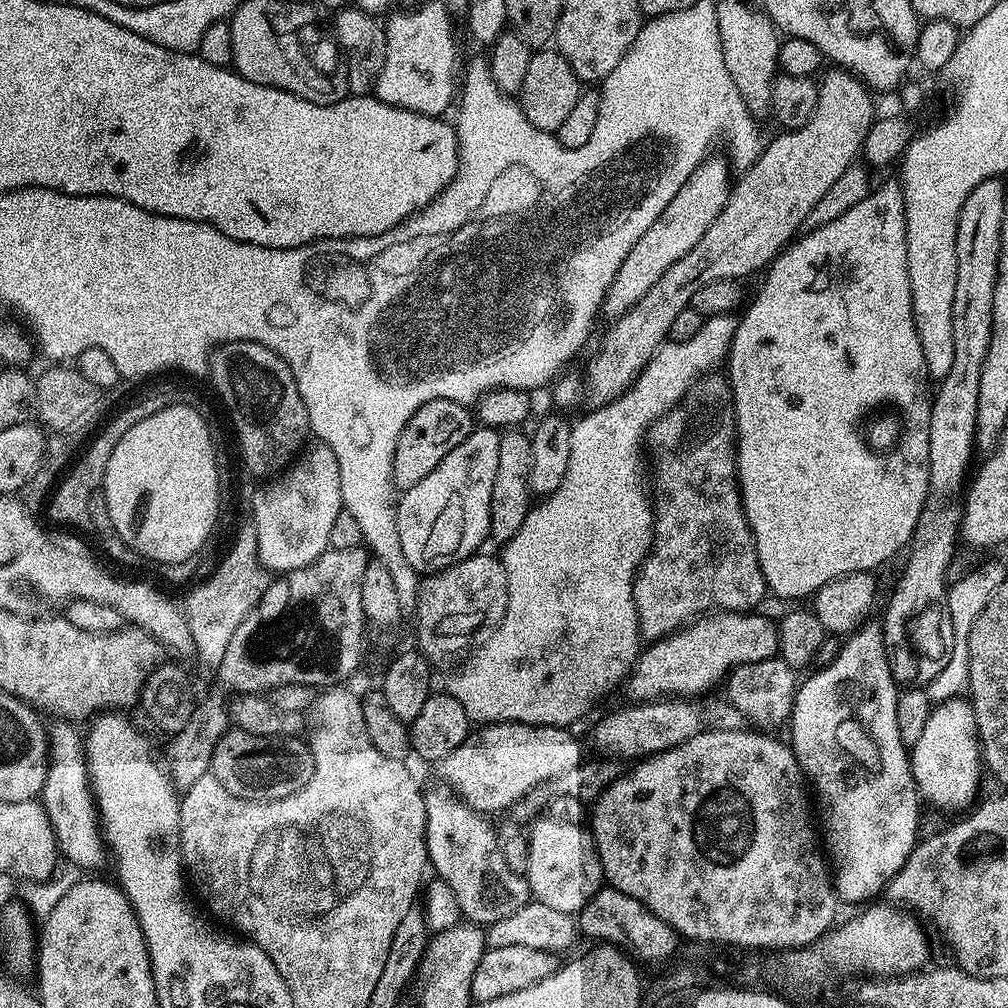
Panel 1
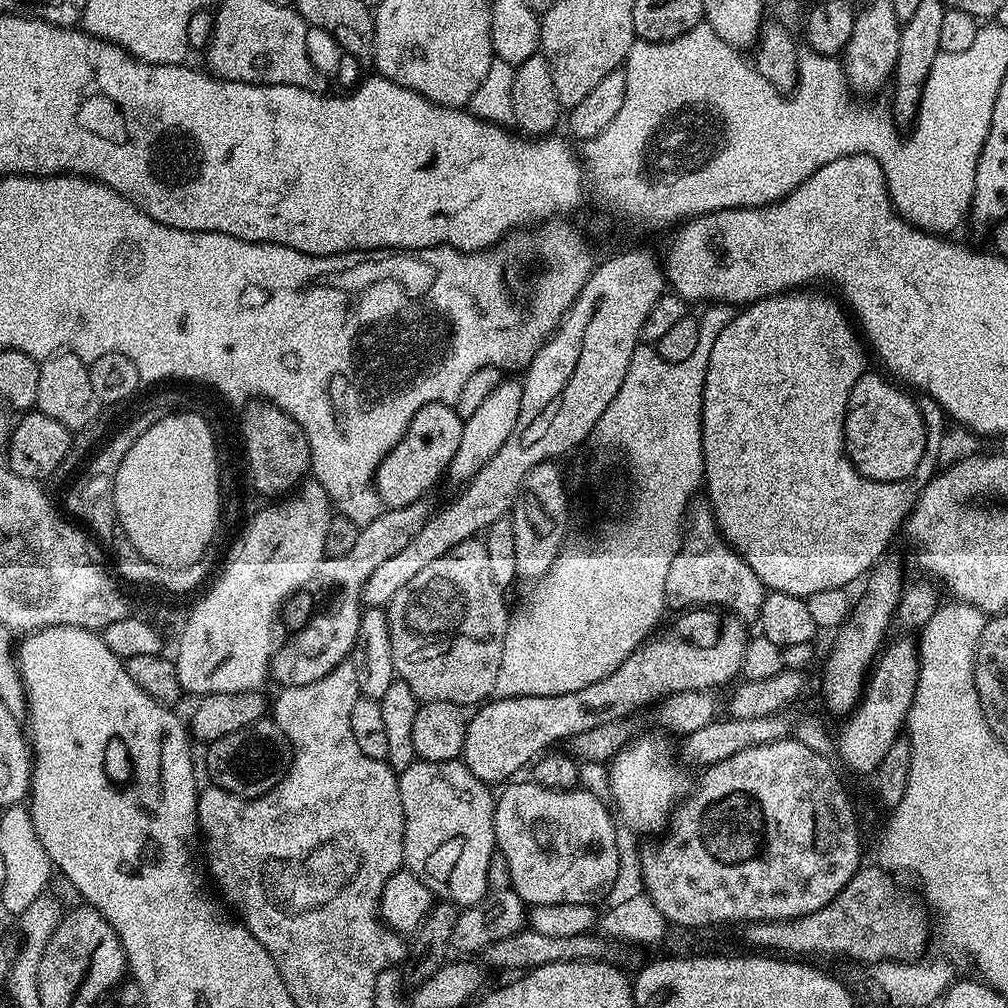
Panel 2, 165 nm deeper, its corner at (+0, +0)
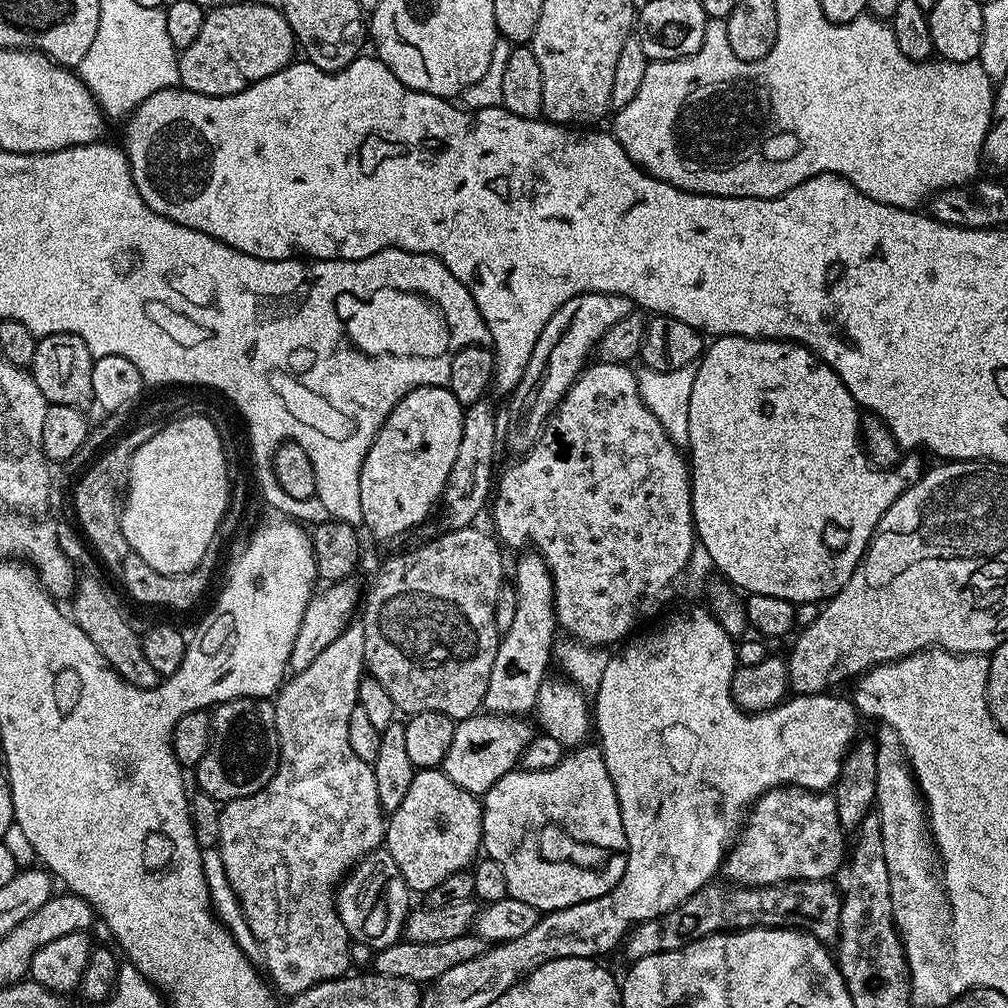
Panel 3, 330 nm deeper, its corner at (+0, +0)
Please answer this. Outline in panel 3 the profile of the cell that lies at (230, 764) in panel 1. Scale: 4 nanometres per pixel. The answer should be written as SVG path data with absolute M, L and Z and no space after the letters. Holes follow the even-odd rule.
M258 696L234 698L215 705L210 712L211 719L236 720L225 728L213 731L206 754L194 769L196 784L212 800L227 802L246 798L262 790L276 773L280 761L280 739L276 729L276 706L271 699Z

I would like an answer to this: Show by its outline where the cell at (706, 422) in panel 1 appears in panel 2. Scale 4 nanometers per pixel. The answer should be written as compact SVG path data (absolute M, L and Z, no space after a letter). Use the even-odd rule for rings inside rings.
M707 503L698 504L687 513L686 535L680 541L674 562L670 562L670 574L666 578L667 607L691 610L697 606L711 606L731 612L745 622L755 621L766 595L764 583L754 570L750 570L743 556L725 542Z

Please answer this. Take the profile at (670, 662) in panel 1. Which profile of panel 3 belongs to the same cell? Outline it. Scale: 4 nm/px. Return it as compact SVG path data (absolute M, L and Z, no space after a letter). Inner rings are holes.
M477 714L459 721L450 750L446 750L442 771L448 775L450 782L454 782L454 786L462 786L462 790L473 792L478 798L483 797L498 778L519 765L522 750L534 735L534 724L529 720L524 716Z

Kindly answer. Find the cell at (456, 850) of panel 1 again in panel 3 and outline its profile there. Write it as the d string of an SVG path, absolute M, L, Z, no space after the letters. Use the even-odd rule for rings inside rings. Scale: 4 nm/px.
M440 768L417 770L402 806L386 820L388 853L398 862L398 870L402 870L402 878L413 893L427 894L442 878L465 871L477 859L484 838L483 817L478 797L462 790L462 786L454 786Z

